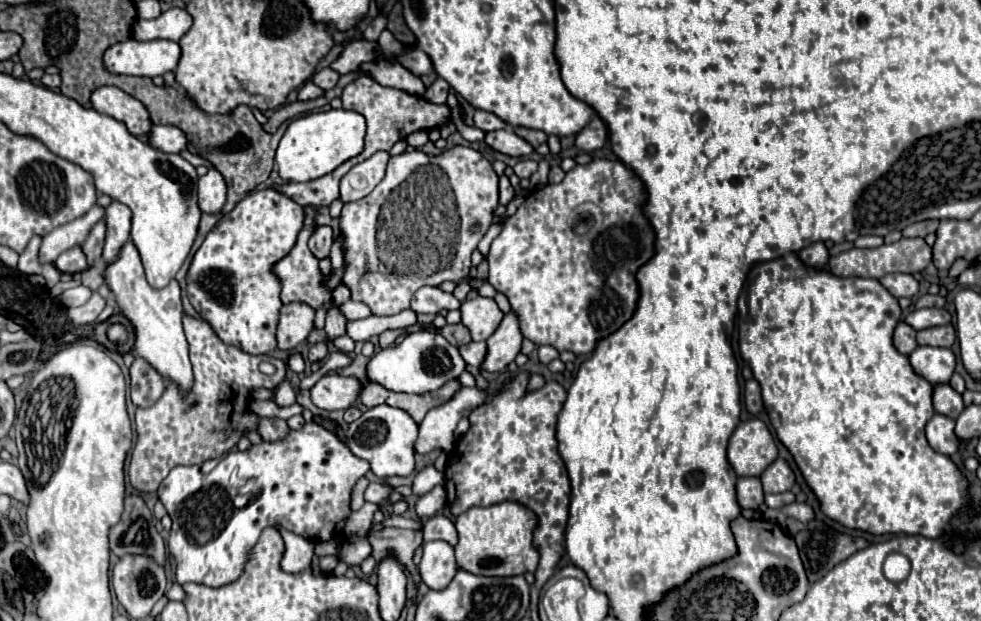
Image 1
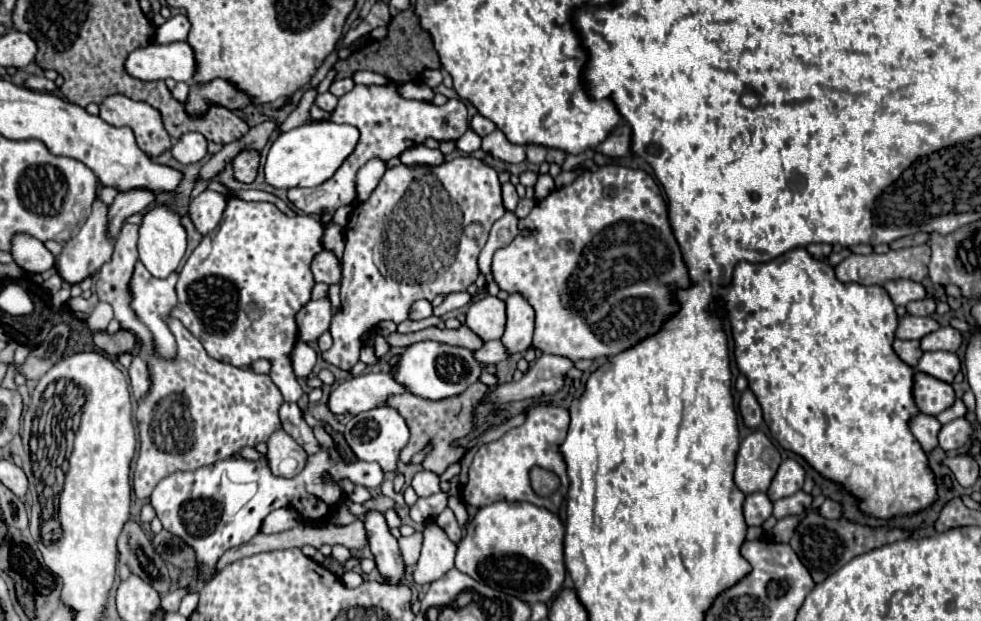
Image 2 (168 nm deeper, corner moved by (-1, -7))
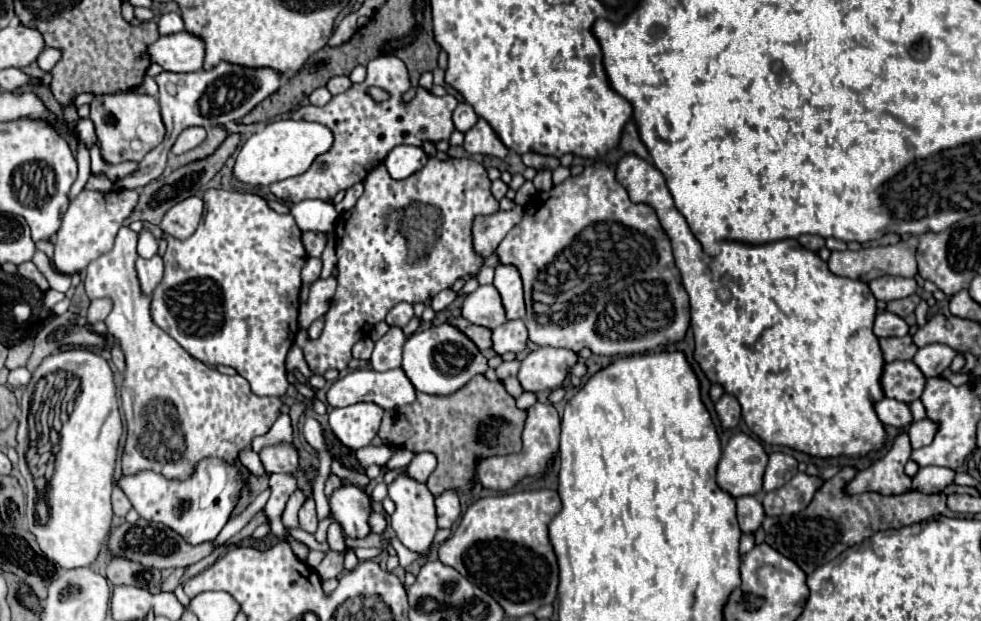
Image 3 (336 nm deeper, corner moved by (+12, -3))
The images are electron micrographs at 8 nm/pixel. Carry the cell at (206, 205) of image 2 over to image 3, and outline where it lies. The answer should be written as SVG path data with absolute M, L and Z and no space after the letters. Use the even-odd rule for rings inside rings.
M188 197L188 199L176 203L164 215L164 219L160 223L162 233L172 235L172 237L176 237L180 241L188 239L196 231L198 223L202 219L202 209L204 209L204 205L202 205L200 197Z

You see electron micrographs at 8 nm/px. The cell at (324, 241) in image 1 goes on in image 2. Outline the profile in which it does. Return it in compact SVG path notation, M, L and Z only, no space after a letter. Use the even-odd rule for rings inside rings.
M323 249L321 253L317 253L313 257L311 271L313 271L315 281L323 281L327 285L339 285L339 281L341 281L341 265L339 265L339 259L329 249Z

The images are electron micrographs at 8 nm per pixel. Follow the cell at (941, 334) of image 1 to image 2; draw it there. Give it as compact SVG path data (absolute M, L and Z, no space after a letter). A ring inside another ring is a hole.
M941 327L921 339L923 351L951 351L955 353L961 347L961 333L953 327Z

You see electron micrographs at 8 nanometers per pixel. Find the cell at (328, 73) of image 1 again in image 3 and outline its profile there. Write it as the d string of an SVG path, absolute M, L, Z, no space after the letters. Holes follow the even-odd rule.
M334 77L334 79L330 79L330 83L326 87L332 95L338 95L338 93L344 93L346 89L350 89L352 81L348 77Z

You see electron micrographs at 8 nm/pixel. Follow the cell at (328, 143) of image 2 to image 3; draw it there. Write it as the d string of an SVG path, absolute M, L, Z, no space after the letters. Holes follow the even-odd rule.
M274 121L268 123L262 131L256 131L240 149L232 177L240 183L246 185L270 185L274 181L282 181L294 175L300 175L310 167L316 155L326 153L332 147L332 131L320 123L310 123L310 121Z

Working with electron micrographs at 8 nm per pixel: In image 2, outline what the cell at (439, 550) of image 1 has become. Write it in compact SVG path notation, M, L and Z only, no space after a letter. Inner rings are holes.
M429 523L423 529L425 541L421 549L421 557L417 561L417 569L413 573L415 583L427 585L437 579L441 579L449 569L453 569L453 559L455 559L455 549L457 545L435 527L435 523Z

